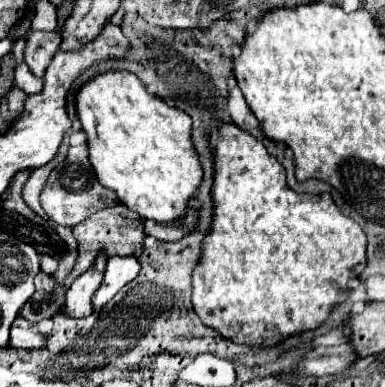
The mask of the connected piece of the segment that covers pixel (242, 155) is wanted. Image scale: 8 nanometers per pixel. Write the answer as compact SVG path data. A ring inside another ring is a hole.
M227 123L217 125L215 135L211 137L211 145L215 145L215 185L213 185L215 219L213 219L213 229L205 237L205 243L203 243L203 259L199 261L199 265L193 271L193 309L195 309L195 313L199 315L203 325L215 329L223 339L231 339L239 345L249 345L249 347L275 347L277 343L285 341L287 337L295 337L295 335L301 335L303 331L313 331L317 327L321 327L329 319L331 311L347 299L349 281L357 279L363 273L363 269L367 267L367 237L365 237L361 225L355 223L353 219L345 217L335 207L329 193L313 197L313 195L299 195L299 193L291 191L285 181L285 169L279 165L279 161L267 153L267 149L263 147L263 143L259 139L245 133L237 125L227 125Z

